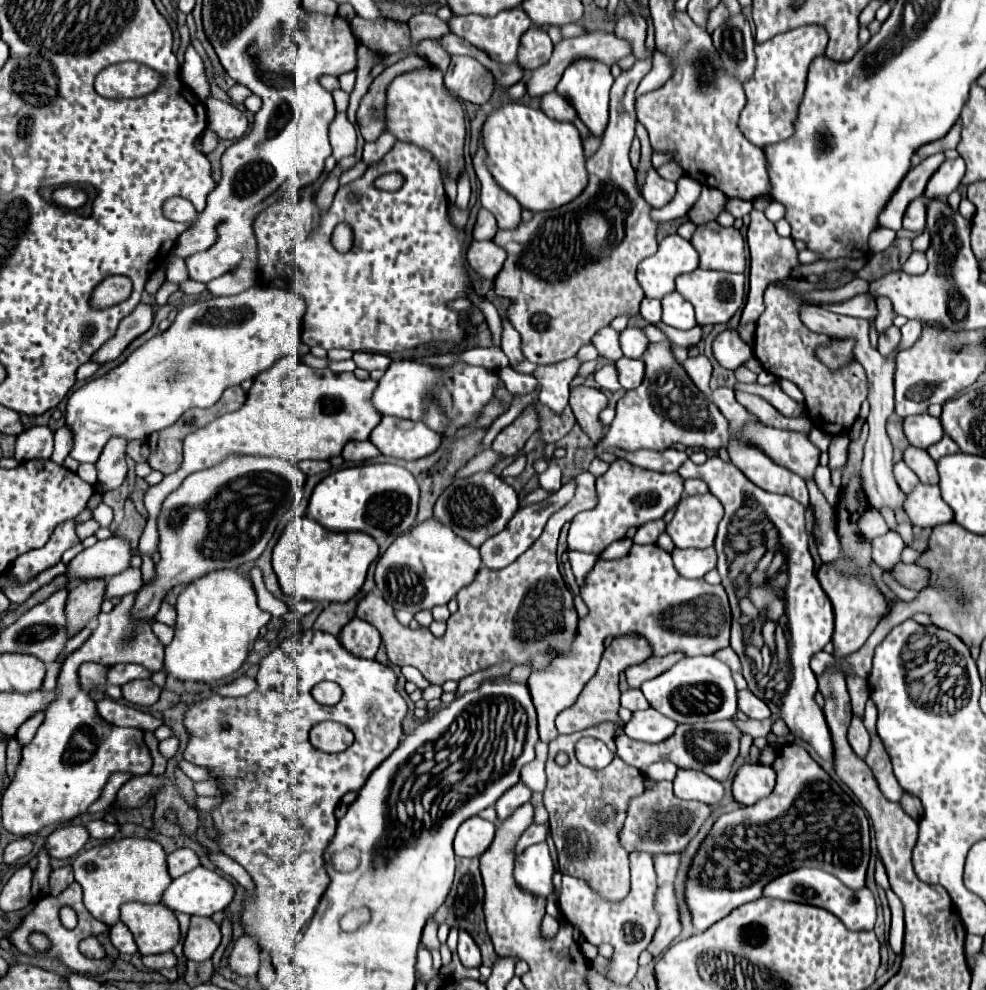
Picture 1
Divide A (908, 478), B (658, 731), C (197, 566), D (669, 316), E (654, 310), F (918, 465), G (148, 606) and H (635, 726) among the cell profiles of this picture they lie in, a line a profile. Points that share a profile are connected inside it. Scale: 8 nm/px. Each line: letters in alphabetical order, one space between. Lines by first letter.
A
B H
C G
D
E
F

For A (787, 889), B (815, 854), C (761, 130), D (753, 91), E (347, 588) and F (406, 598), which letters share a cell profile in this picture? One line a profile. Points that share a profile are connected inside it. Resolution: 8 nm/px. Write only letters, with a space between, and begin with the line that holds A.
A
B
C D
E
F

